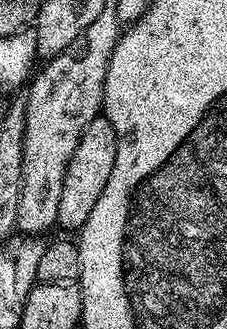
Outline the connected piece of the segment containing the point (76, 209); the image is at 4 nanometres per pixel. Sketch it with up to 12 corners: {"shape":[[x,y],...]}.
{"shape":[[92,119],[63,177],[57,223],[80,232],[115,169],[117,134]]}

